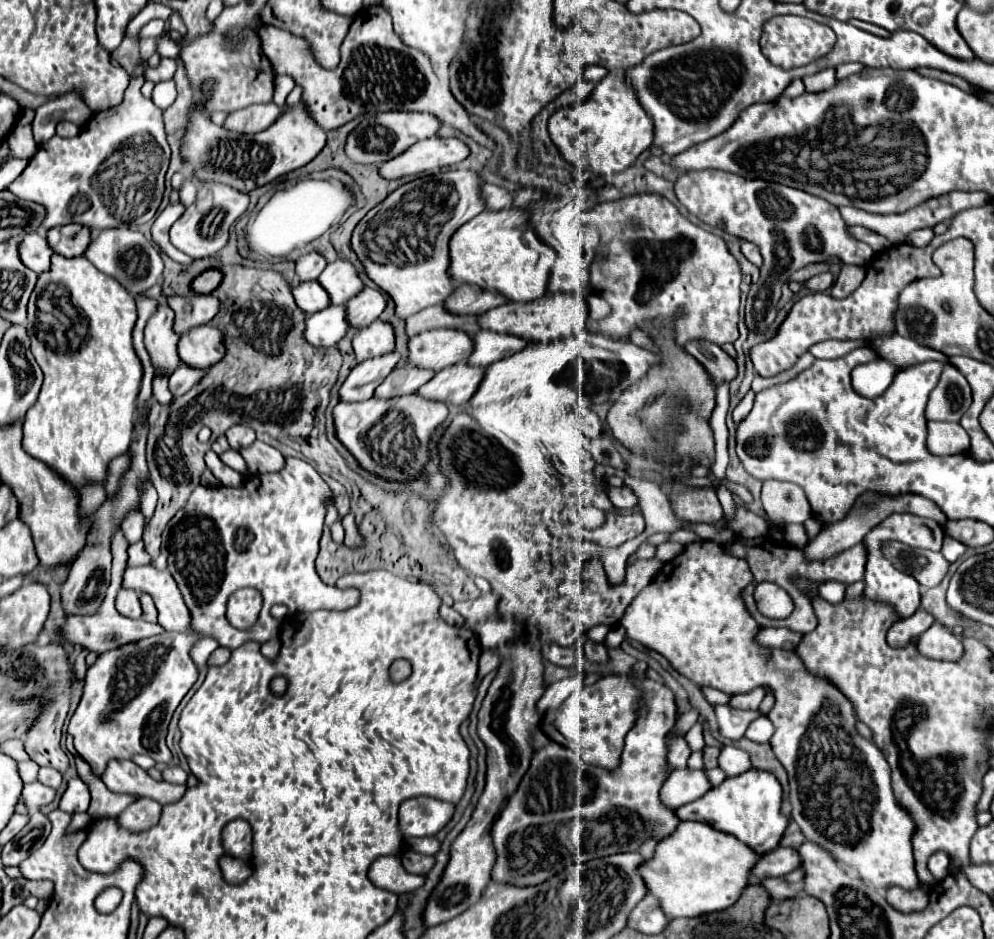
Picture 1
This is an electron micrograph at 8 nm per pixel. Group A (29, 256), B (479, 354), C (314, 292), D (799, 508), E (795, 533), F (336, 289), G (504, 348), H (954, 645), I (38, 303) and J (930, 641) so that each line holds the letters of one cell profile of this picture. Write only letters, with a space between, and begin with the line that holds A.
A
B G
C
D
E
F
H J
I

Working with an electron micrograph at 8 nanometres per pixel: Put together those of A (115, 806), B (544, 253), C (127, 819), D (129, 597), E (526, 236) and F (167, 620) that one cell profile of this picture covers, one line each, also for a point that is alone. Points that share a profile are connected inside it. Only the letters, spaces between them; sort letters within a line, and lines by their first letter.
A
B E
C
D
F

